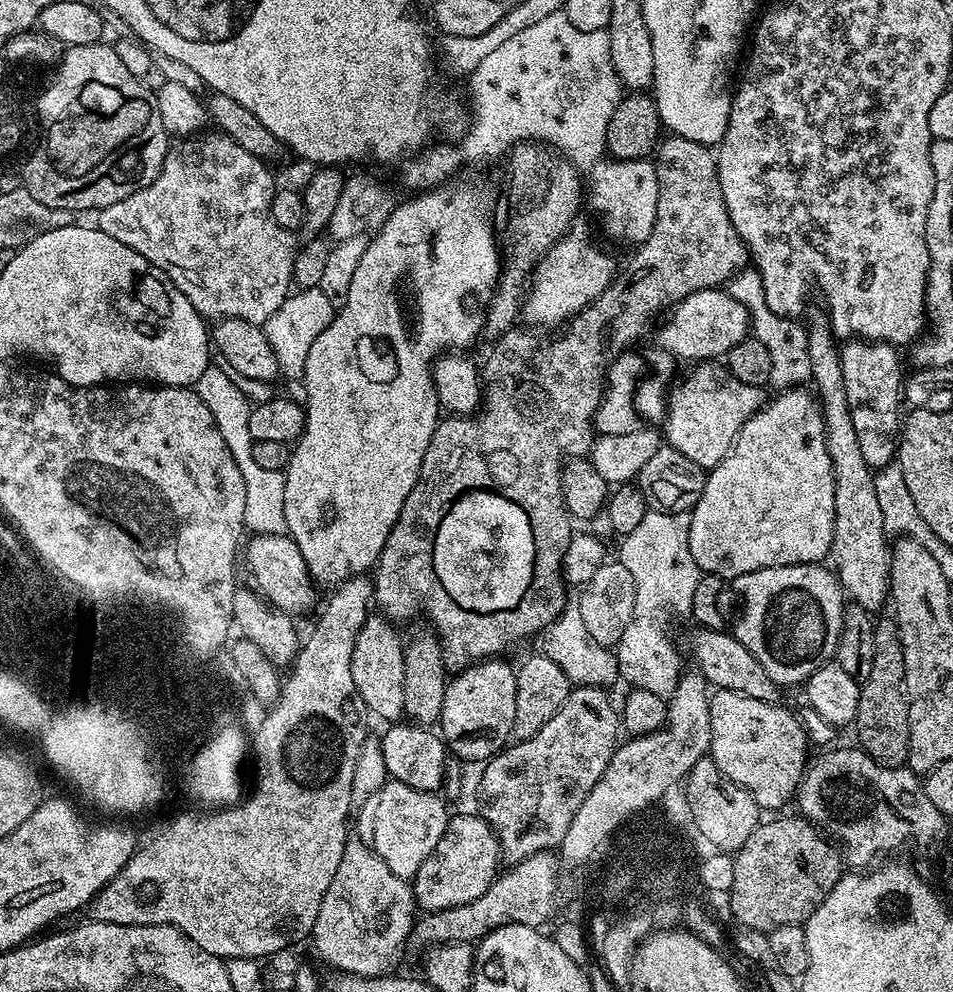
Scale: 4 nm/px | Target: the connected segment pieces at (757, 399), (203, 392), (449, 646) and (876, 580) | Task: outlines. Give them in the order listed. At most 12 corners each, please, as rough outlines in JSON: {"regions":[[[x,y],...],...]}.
{"regions":[[[720,362],[666,397],[662,436],[711,470],[765,403]],[[210,364],[195,382],[246,482],[245,527],[283,535],[283,471],[260,464],[247,400]],[[405,506],[374,565],[389,622],[425,612],[445,668],[527,641],[563,610],[460,604],[436,567],[441,532]],[[827,311],[807,313],[834,474],[831,567],[851,603],[890,600],[890,540]]]}

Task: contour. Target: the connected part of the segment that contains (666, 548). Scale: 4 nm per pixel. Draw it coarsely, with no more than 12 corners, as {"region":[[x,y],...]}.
{"region":[[653,512],[619,541],[634,612],[690,613],[702,575],[688,512]]}

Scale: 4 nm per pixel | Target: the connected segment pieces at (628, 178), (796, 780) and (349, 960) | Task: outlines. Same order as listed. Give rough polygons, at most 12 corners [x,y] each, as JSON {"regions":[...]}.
{"regions":[[[605,158],[586,200],[616,240],[639,246],[658,214],[651,159]],[[723,690],[708,705],[712,760],[762,810],[795,797],[803,723]],[[345,844],[310,940],[382,976],[409,943],[411,883]]]}

